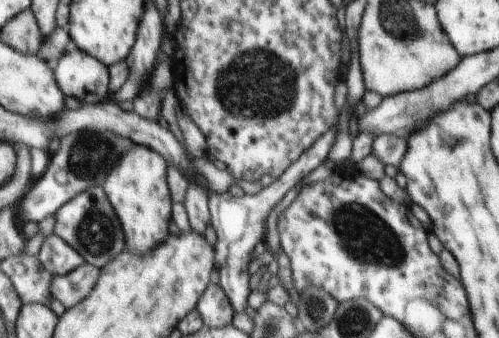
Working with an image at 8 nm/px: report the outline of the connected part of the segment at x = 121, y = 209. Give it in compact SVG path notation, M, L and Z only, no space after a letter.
M134 145L112 167L102 189L106 193L125 234L125 248L140 255L150 253L168 239L172 204L167 185L167 162L153 150Z

